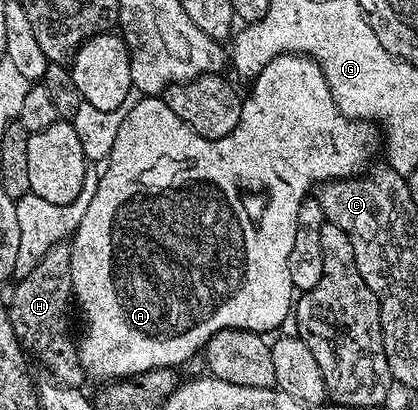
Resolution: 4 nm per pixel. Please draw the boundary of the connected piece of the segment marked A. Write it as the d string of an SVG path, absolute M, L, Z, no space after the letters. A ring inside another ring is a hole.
M280 54L251 83L252 91L243 99L240 123L234 132L221 138L198 136L174 112L170 112L163 97L144 96L128 106L128 114L121 121L118 136L106 165L96 179L96 191L92 193L86 216L78 224L76 233L70 239L70 278L73 281L75 305L80 305L88 331L78 342L81 364L89 375L100 380L123 380L134 374L141 374L153 368L170 366L180 368L183 362L199 355L209 340L223 330L254 330L257 332L279 331L288 315L294 310L294 287L290 280L290 248L294 248L294 232L298 228L298 208L314 188L336 178L351 178L369 169L376 150L381 149L382 134L371 122L358 118L347 118L334 104L330 84L314 59L306 54Z

